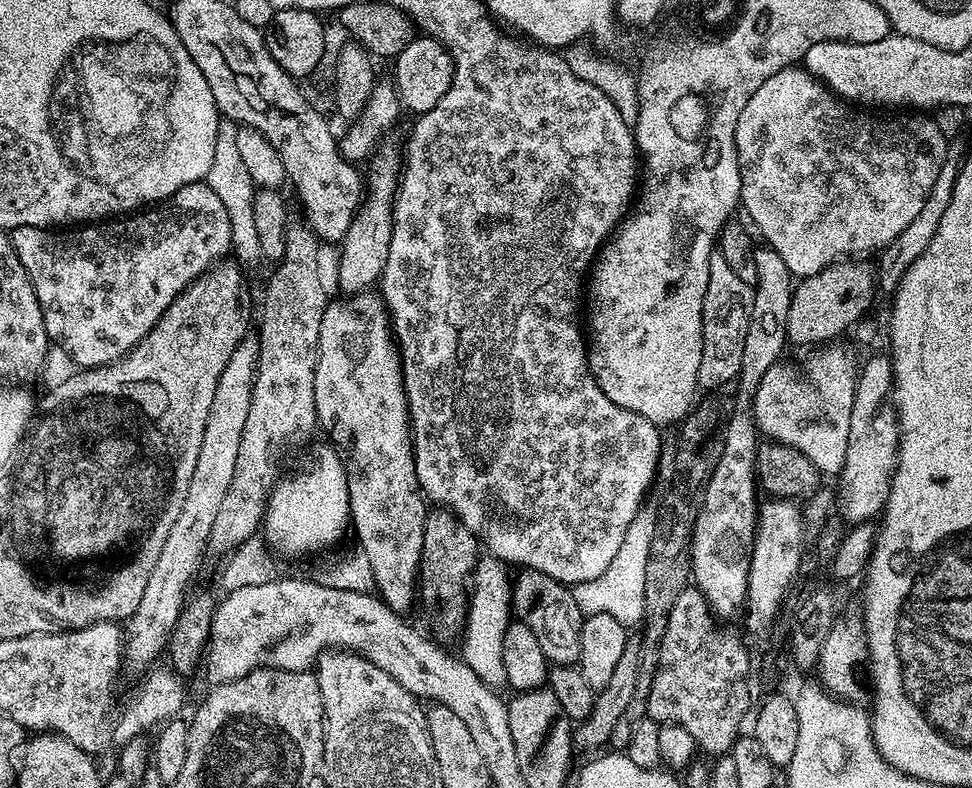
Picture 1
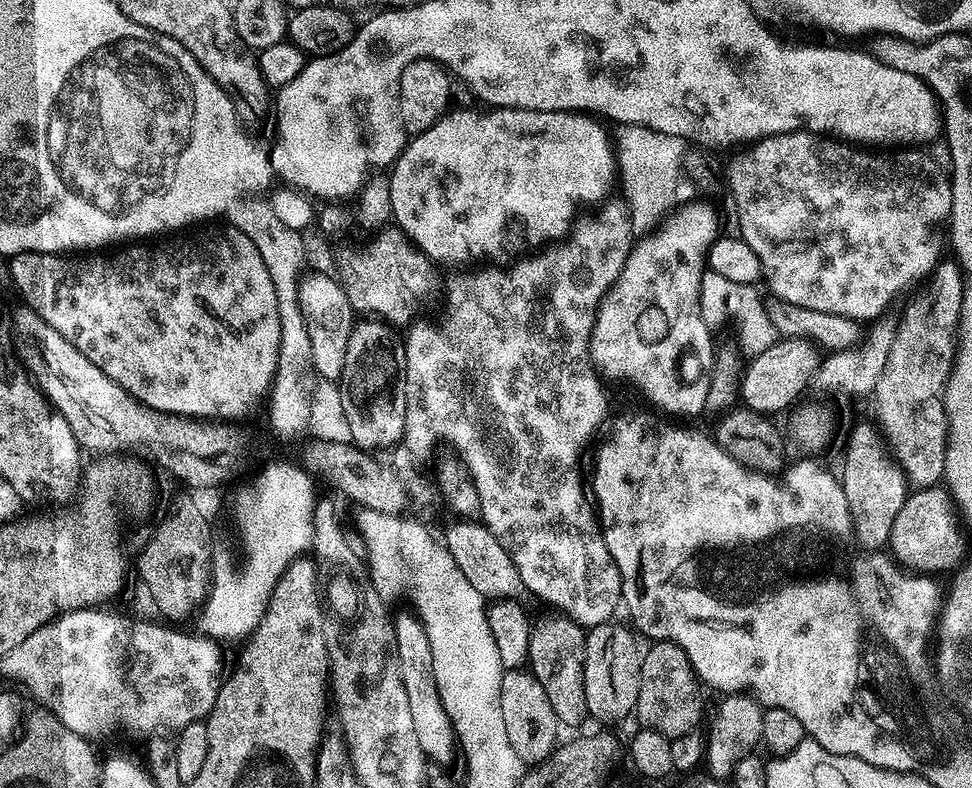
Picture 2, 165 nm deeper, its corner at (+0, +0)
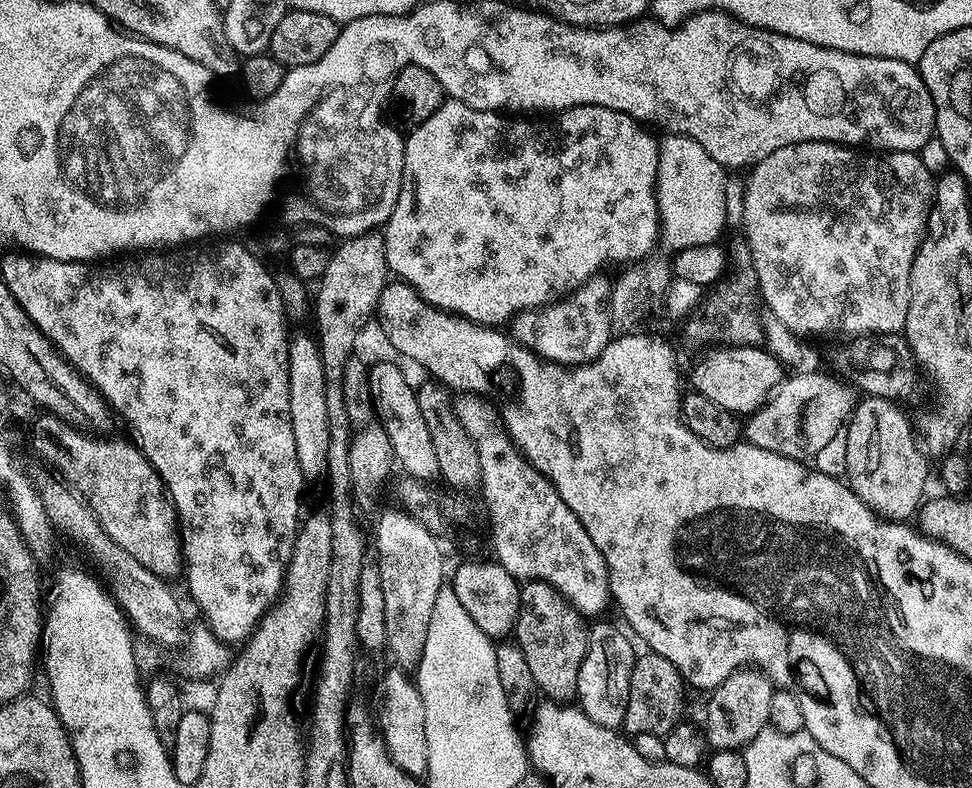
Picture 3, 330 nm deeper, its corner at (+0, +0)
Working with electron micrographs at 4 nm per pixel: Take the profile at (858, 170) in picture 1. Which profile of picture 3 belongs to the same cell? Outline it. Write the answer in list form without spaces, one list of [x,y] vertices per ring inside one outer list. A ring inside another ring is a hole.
[[[825,140],[786,142],[782,146],[761,153],[747,165],[749,168],[745,170],[744,177],[739,177],[738,183],[743,187],[744,199],[744,222],[740,233],[746,234],[746,248],[750,250],[750,258],[753,259],[756,267],[763,299],[773,304],[789,322],[801,320],[804,323],[805,337],[806,335],[832,336],[837,332],[840,336],[871,338],[900,334],[904,331],[906,310],[910,306],[910,266],[916,257],[920,239],[928,228],[928,215],[932,209],[934,173],[923,165],[920,155],[914,152],[895,153],[896,172],[883,158],[885,159],[883,155],[873,154],[868,150],[857,150],[855,147],[843,144],[831,144]]]

